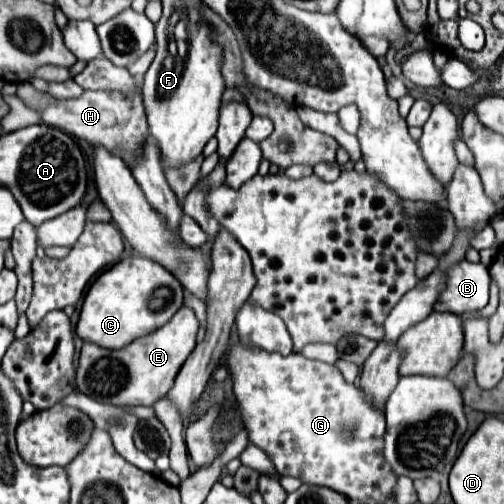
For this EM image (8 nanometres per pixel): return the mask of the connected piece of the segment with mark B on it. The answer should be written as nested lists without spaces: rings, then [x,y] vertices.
[[[461,260],[455,266],[447,268],[445,274],[447,274],[445,288],[441,290],[437,302],[433,304],[437,312],[465,314],[487,306],[491,276],[481,262],[473,264]]]

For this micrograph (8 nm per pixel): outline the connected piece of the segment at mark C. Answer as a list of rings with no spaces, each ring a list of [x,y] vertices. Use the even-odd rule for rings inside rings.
[[[143,256],[123,258],[91,284],[77,322],[77,336],[103,348],[123,348],[167,324],[183,306],[183,296],[179,280],[157,262]]]

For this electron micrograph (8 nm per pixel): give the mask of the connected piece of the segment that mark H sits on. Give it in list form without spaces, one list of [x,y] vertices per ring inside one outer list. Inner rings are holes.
[[[85,90],[79,98],[55,100],[45,110],[41,110],[41,122],[53,128],[59,128],[67,134],[87,140],[89,144],[101,144],[121,156],[129,166],[133,162],[133,154],[147,140],[147,120],[143,112],[141,92],[123,94],[111,90]]]

